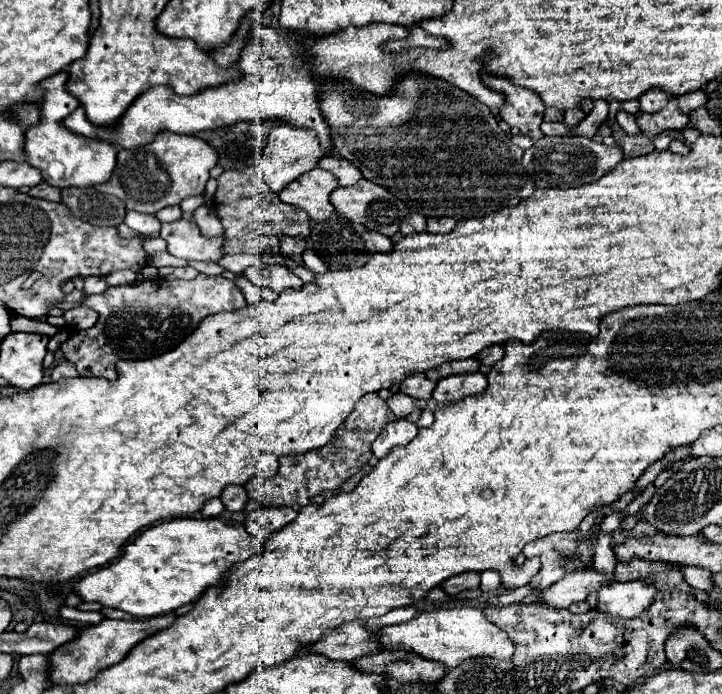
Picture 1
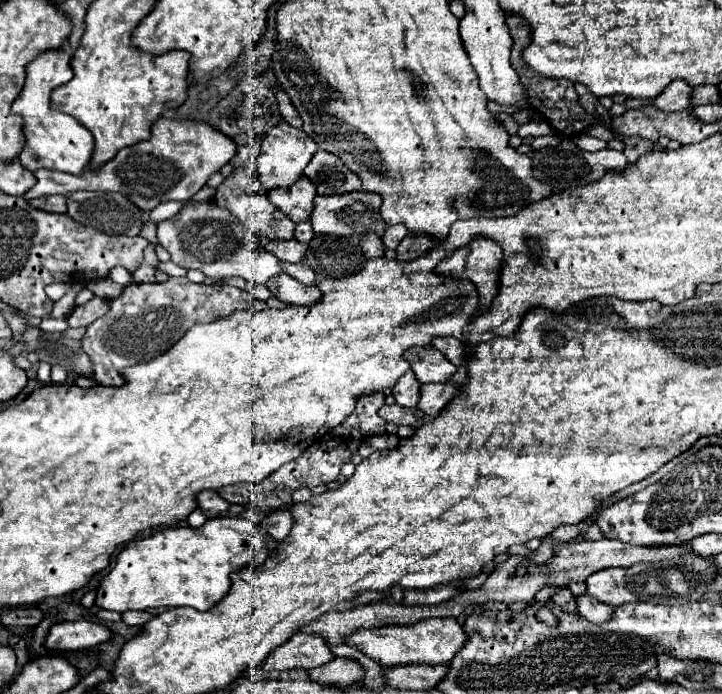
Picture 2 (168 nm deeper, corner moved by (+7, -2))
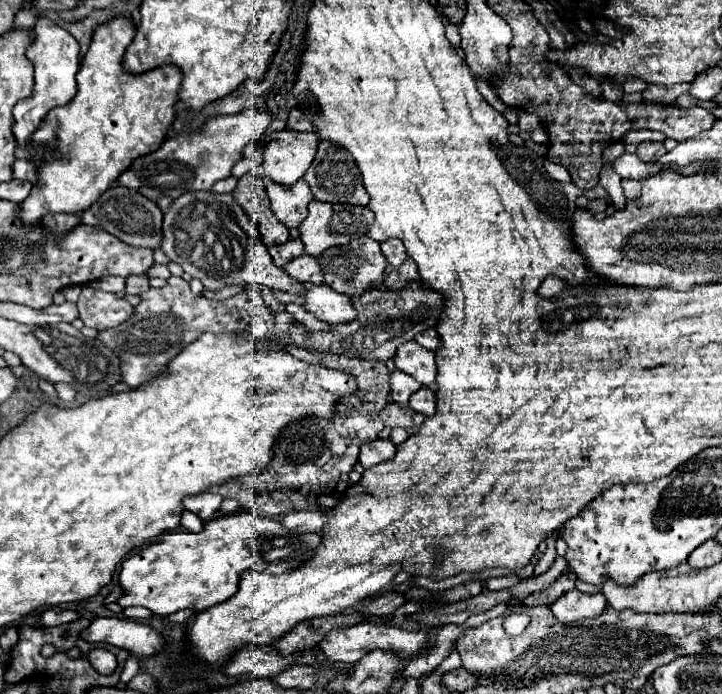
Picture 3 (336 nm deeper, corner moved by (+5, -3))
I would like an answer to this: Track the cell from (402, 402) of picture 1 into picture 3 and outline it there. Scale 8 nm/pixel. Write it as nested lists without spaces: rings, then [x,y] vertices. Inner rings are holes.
[[[389,403],[383,409],[383,423],[387,427],[403,427],[403,429],[411,429],[411,427],[419,427],[423,423],[423,415],[411,411],[409,407],[399,407],[397,403]]]

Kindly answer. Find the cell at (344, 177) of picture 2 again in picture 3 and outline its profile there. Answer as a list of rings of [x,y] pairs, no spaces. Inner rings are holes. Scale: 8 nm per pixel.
[[[321,139],[319,151],[315,155],[315,163],[311,163],[303,179],[309,183],[317,201],[349,203],[349,205],[363,205],[363,207],[369,203],[369,195],[363,187],[363,179],[359,175],[359,167],[355,159],[351,159],[351,153],[343,151],[343,147],[335,143],[327,143],[327,139]]]

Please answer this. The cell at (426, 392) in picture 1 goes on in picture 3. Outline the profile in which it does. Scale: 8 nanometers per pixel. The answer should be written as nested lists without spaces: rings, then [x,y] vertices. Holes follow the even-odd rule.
[[[395,369],[389,377],[389,389],[391,389],[391,397],[395,403],[399,405],[407,405],[409,397],[421,387],[419,381],[415,381],[411,375]]]

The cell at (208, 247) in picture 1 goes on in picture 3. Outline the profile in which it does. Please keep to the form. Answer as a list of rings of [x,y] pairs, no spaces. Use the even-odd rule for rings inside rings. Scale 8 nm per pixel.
[[[187,191],[175,199],[163,217],[161,249],[171,261],[179,263],[185,273],[199,279],[213,293],[225,285],[265,285],[269,289],[305,295],[299,281],[275,267],[261,241],[257,223],[247,211],[243,211],[243,207],[239,207],[239,203],[235,203],[233,193],[217,195],[213,191]]]

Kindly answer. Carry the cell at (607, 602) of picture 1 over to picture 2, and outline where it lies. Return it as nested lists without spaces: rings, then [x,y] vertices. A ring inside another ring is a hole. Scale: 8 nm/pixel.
[[[577,596],[577,614],[593,624],[603,624],[613,616],[613,606],[597,602],[593,596]]]

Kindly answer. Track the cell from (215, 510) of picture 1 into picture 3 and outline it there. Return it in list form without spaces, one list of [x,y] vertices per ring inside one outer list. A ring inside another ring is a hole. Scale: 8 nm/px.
[[[183,511],[183,515],[181,515],[181,525],[183,525],[187,531],[193,531],[193,533],[199,533],[199,531],[203,529],[203,521],[201,521],[197,515],[193,515],[191,511]]]

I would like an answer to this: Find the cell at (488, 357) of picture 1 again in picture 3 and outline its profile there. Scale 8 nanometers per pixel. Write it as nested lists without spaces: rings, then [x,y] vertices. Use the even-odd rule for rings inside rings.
[[[427,329],[427,331],[421,331],[419,335],[415,335],[415,341],[423,347],[427,347],[429,351],[437,351],[441,341],[439,341],[439,335],[435,329]]]

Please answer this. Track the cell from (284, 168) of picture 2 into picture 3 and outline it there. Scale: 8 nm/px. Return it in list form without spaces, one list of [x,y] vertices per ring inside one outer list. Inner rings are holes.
[[[283,129],[271,133],[265,147],[263,171],[281,185],[291,185],[305,175],[319,145],[319,135]]]

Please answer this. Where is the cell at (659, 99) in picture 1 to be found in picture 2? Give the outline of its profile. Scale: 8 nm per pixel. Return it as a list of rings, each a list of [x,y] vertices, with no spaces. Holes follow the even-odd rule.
[[[673,80],[661,94],[653,98],[653,104],[657,110],[665,112],[677,112],[677,110],[687,110],[689,108],[689,98],[691,98],[693,88],[685,84],[685,80]]]

